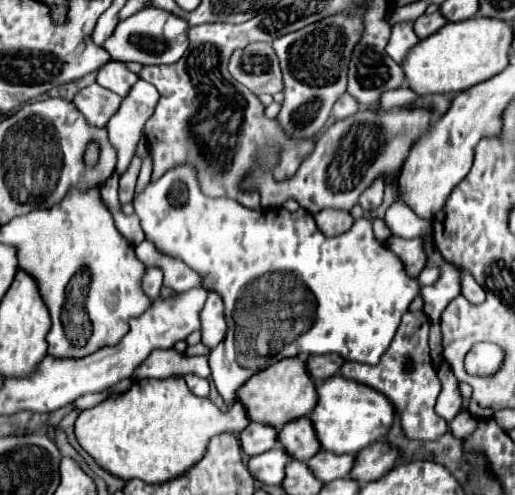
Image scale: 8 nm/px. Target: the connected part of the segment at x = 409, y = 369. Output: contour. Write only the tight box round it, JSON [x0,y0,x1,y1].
[340,311,448,441]

